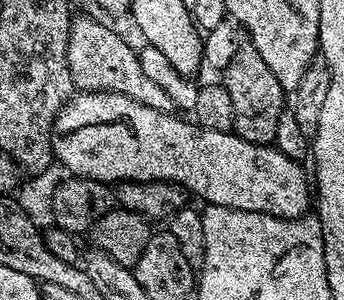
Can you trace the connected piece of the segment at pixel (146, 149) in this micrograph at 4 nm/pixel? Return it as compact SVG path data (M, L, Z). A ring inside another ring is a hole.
M77 91L67 104L60 107L60 113L56 116L54 125L54 135L52 138L52 150L58 164L64 168L69 168L72 176L85 176L88 180L103 180L105 182L123 182L125 180L167 180L170 184L178 184L185 193L197 196L198 199L204 200L205 205L217 204L226 206L234 210L246 210L247 212L266 212L271 216L282 216L287 220L292 220L295 216L305 215L310 200L310 176L304 173L305 165L298 160L291 160L272 144L255 144L246 142L235 132L219 132L209 128L201 128L199 124L191 119L179 120L178 117L172 116L171 111L159 112L142 102L134 102L117 92L82 92Z

